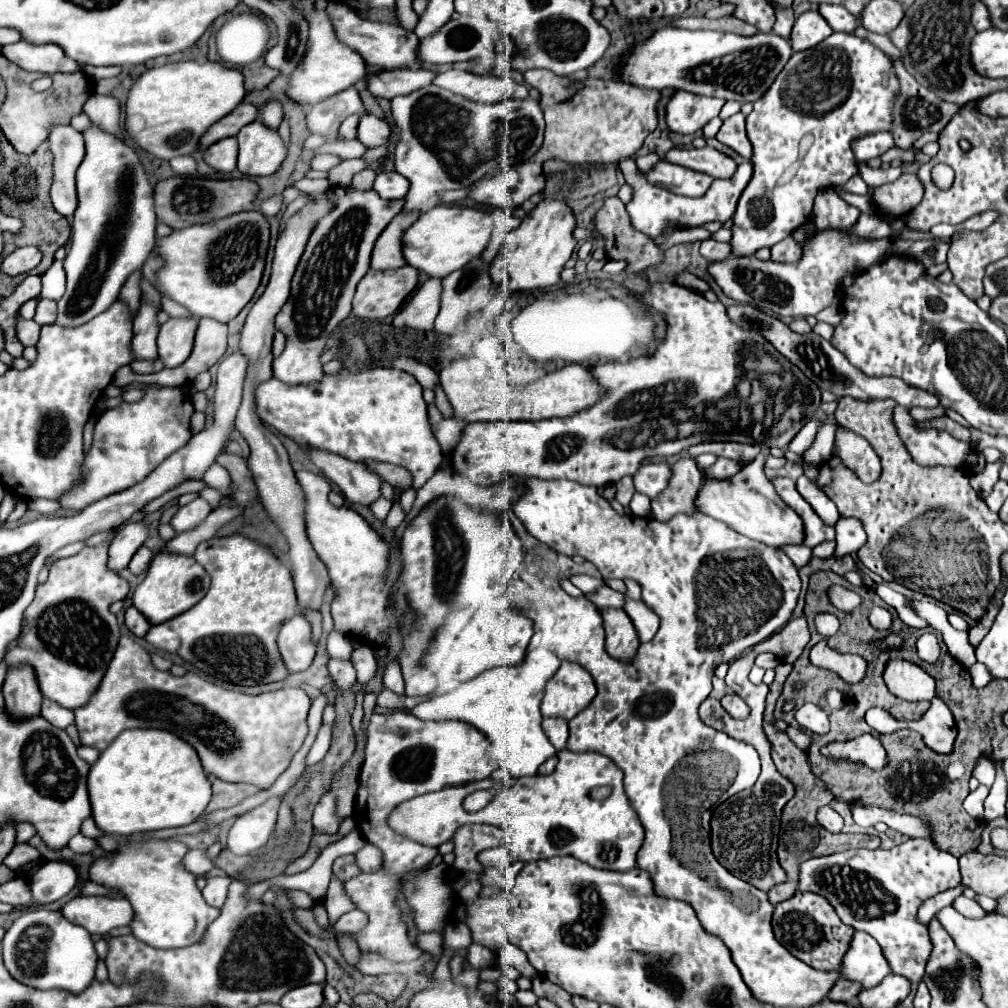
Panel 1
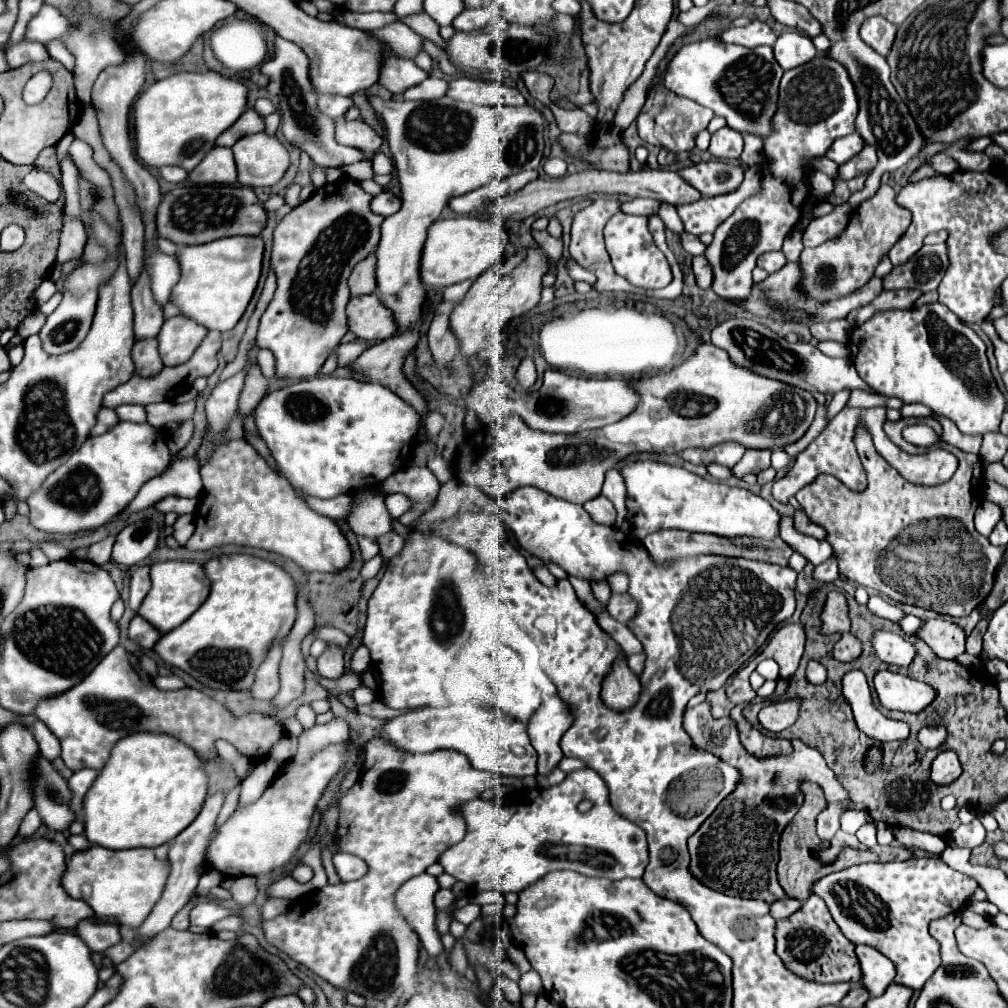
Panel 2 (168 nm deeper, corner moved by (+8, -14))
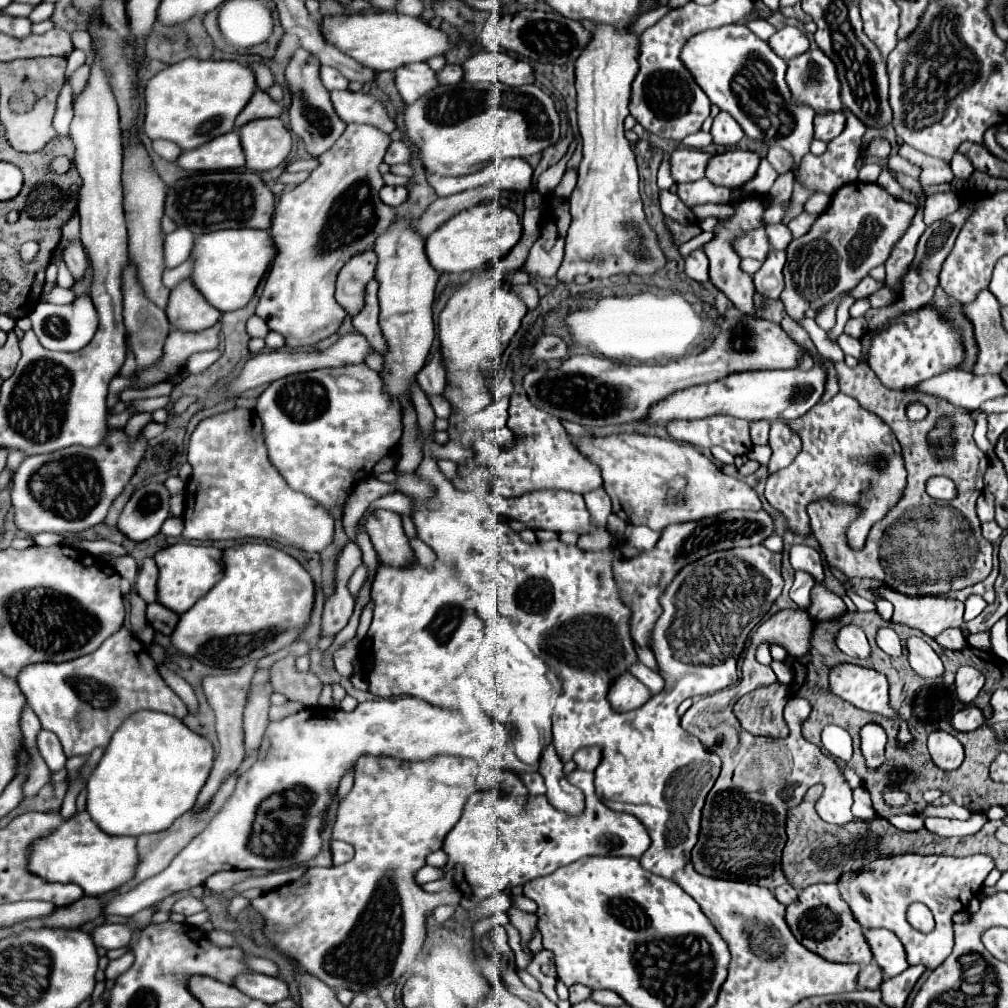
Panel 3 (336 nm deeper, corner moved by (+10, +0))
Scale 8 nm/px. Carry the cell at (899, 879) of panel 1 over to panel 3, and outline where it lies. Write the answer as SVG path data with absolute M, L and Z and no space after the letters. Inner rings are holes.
M900 853L880 857L860 871L842 873L842 877L838 877L838 891L850 905L854 919L860 921L864 929L892 929L892 933L904 945L908 965L924 965L926 969L936 969L950 955L954 945L952 915L968 907L970 899L980 891L986 875L992 869L994 861L988 855L970 855L956 859L944 855ZM912 903L924 903L934 913L934 931L922 933L908 923L906 913Z

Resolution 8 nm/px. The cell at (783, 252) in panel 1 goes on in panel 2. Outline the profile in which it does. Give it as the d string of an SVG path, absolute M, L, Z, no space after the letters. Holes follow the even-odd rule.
M772 251L772 253L764 253L758 257L758 267L768 271L768 273L776 273L786 265L786 257L780 251Z

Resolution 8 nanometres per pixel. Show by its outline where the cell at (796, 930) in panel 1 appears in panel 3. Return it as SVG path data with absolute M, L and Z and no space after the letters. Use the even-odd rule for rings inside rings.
M818 883L806 887L798 899L786 907L786 923L790 931L806 949L812 953L820 953L826 961L834 963L858 963L868 965L872 963L872 951L864 939L862 927L854 921L846 901L840 897L836 883Z

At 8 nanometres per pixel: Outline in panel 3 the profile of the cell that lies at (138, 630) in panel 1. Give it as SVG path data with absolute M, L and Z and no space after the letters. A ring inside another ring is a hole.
M150 603L146 607L146 619L148 619L150 627L154 627L154 631L158 631L162 635L170 635L178 623L178 613L166 609L160 603Z

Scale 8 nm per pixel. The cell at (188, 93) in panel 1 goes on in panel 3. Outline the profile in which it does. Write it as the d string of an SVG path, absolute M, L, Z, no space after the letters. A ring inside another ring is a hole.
M186 59L154 75L144 89L146 117L144 135L152 141L174 141L180 149L196 149L206 141L232 131L236 115L256 89L252 69L236 61Z

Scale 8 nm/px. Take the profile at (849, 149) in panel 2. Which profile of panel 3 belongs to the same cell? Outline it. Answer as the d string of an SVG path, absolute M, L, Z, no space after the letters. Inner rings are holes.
M826 113L814 117L814 137L820 141L830 143L838 133L842 133L842 127L846 125L844 113Z

